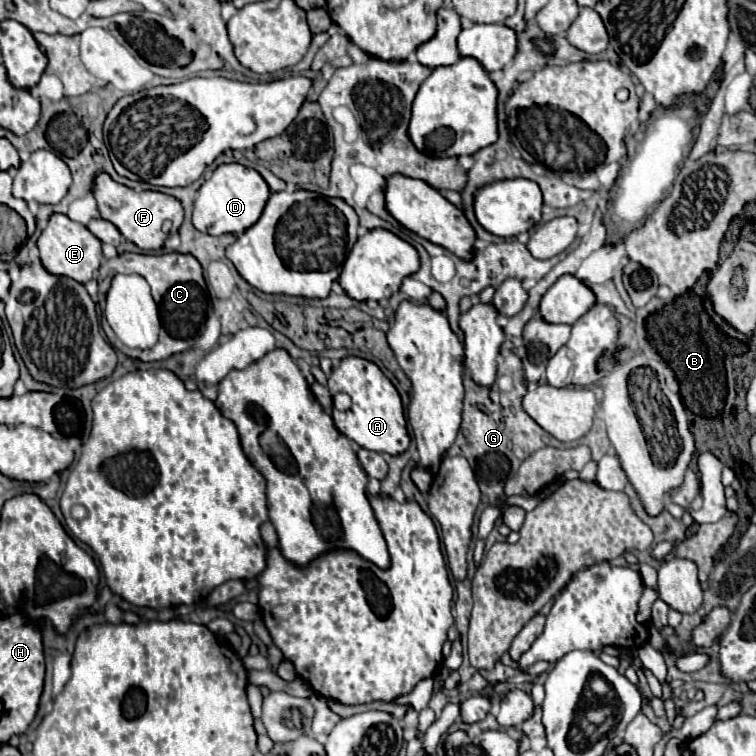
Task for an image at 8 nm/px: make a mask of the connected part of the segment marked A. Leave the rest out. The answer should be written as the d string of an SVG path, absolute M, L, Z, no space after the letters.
M344 358L338 368L332 370L330 378L327 381L330 394L346 392L352 398L352 408L348 412L332 412L334 424L340 434L348 436L354 440L358 446L374 452L384 452L390 456L398 456L408 450L410 446L410 434L406 428L406 418L404 418L404 408L398 390L394 384L382 374L382 370L364 358Z

